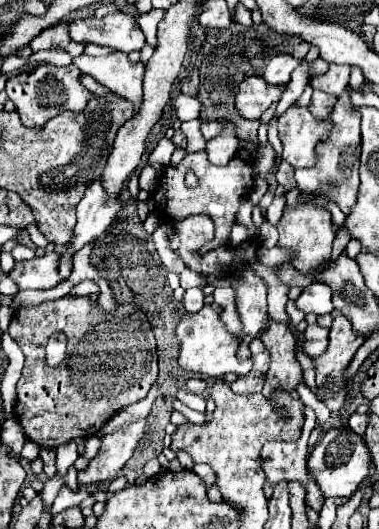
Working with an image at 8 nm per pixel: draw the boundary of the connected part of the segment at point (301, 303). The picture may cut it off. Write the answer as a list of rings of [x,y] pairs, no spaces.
[[[316,281],[308,287],[304,287],[304,291],[300,293],[300,297],[294,301],[296,307],[304,313],[314,313],[314,315],[324,315],[324,313],[332,313],[334,305],[332,305],[332,293],[330,287]]]

